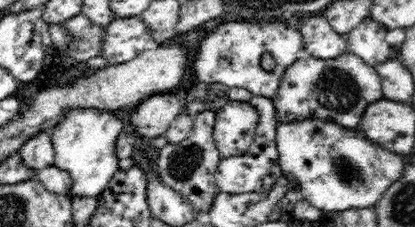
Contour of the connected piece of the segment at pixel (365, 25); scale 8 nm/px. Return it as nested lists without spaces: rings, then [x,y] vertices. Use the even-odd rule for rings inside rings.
[[[366,17],[351,32],[345,34],[349,53],[360,56],[373,67],[391,58],[391,45],[385,40],[388,27],[383,21]]]

